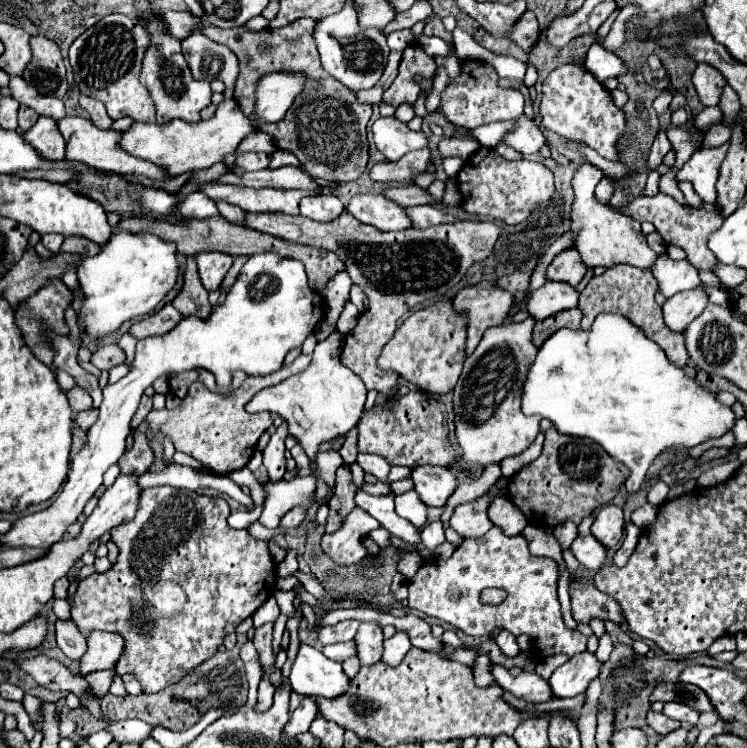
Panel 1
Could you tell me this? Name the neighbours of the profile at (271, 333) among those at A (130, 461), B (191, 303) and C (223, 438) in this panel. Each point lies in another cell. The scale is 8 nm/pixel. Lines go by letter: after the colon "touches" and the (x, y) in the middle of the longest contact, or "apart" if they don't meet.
A: touches (121, 455)
B: touches (200, 317)
C: touches (265, 374)

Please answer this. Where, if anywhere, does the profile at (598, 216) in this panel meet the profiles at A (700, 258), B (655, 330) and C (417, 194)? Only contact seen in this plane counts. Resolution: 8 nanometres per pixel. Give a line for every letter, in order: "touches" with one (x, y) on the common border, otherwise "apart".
A: touches (629, 216)
B: touches (630, 265)
C: apart

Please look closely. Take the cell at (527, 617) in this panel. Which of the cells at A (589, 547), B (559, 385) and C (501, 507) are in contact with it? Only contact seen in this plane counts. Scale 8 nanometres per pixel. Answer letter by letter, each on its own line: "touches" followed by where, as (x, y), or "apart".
A: apart
B: apart
C: touches (504, 532)

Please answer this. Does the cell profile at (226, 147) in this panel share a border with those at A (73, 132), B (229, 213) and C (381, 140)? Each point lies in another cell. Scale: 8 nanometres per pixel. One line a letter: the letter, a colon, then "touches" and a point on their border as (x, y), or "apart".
A: touches (140, 157)
B: apart
C: apart

